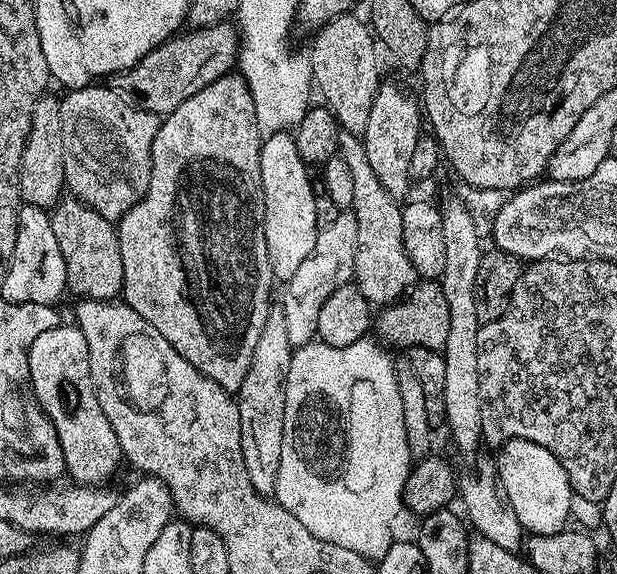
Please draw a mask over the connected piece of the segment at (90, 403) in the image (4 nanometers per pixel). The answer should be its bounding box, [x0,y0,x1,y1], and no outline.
[28,322,123,486]

